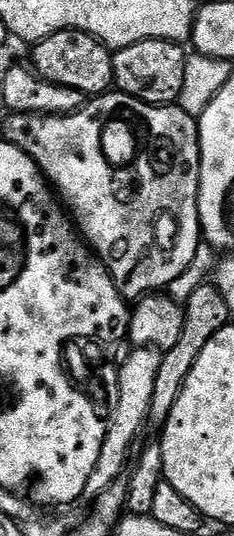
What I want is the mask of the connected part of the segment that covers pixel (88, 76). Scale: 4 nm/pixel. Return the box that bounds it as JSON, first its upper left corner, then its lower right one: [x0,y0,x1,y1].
[30,29,114,95]

